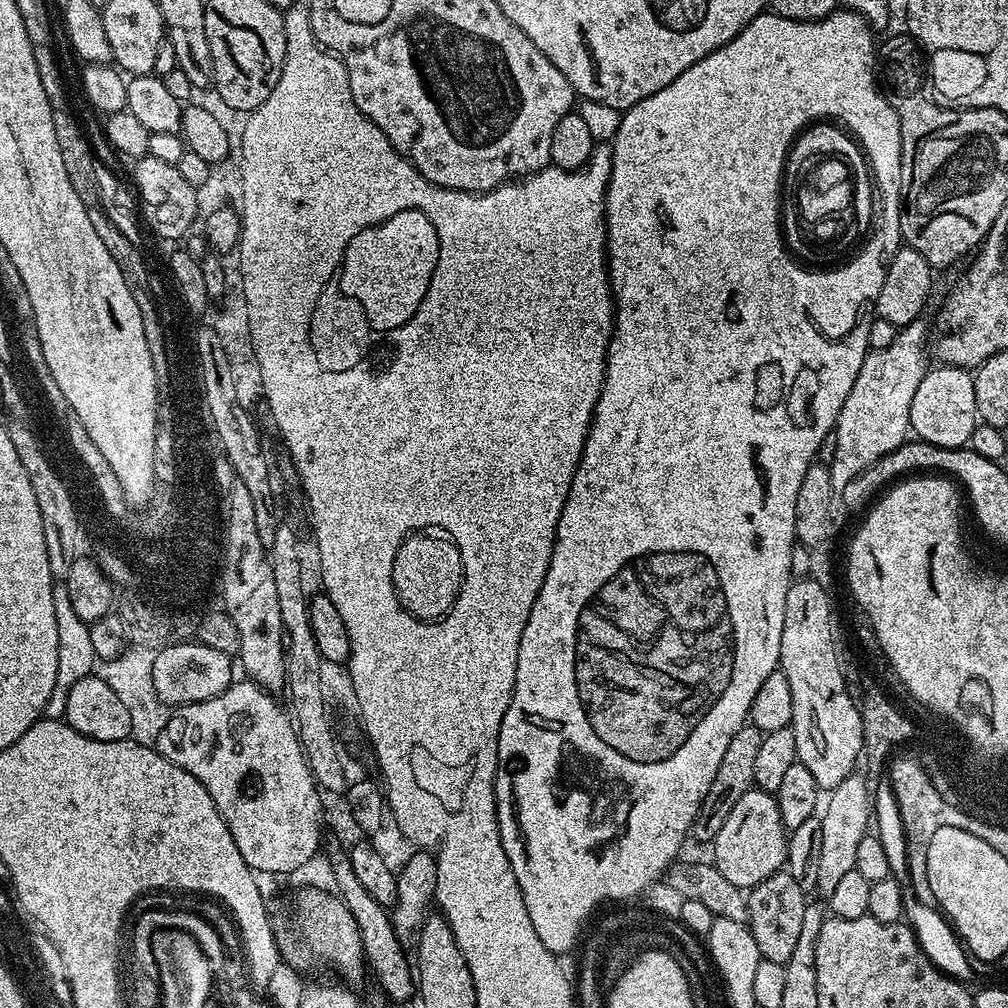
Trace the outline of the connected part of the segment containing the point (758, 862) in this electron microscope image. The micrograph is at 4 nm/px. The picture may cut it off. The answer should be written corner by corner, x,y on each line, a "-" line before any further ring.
753,786
738,798
734,810
730,810
730,818
726,818
722,830
718,830
715,840
711,841
711,859
714,867
728,881
734,882
734,886
750,890
785,867
788,841
789,833
782,822
775,795

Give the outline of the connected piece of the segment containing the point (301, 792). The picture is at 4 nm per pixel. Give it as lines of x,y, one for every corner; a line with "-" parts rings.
248,678
243,680
241,684
240,681
232,683
220,696
202,702
194,702
193,704
179,705
169,715
162,732
156,736
155,749
163,754
167,760
174,762
174,766
194,774
194,778
198,778
198,782
202,782
202,786
206,786
206,794
210,794
210,798
214,798
214,806
218,806
218,814
222,814
222,818
230,830
230,838
234,838
234,846
238,846
238,854
242,854
246,866
250,866
252,871
257,874
263,874
263,872
290,874
294,870
298,870
298,866
304,865
308,859
314,858
321,851
320,826
322,830
322,821
325,819
324,806
321,803
322,792
312,776
312,771
308,768
304,751
300,745
300,737
296,734
295,723
291,715
286,711
285,705
283,703
280,705
273,693
263,690
252,680

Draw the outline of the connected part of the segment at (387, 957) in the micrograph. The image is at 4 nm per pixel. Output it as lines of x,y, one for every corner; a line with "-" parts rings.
336,858
333,859
332,865
334,866
334,878
336,879
336,892
338,893
341,900
343,900
344,904
350,910
350,914
354,914
354,922
358,922
358,930
360,931
360,937
362,938
362,946
364,947
364,956
367,962
367,965
370,967
371,973
372,970
376,974
377,980
380,982
378,984
379,991
383,992
385,997
389,1001
395,1002
395,1000
408,1000
411,998
413,999
414,996
414,968
413,965
410,963
410,956
404,953
404,944
405,941
397,934
394,930
394,926
392,925
392,917
390,915
389,909
385,907
383,904
379,904
378,902
374,902
374,898
370,898
370,894
366,894
365,888
362,886
362,882
358,882
358,878
354,878
354,866
350,866
350,862
346,858

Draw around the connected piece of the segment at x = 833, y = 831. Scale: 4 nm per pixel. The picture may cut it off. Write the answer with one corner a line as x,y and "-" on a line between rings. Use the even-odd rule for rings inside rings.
853,774
831,789
832,796
822,808
819,817
822,824
822,851
819,853
818,882
815,891
821,897
828,897
836,888
836,883
850,870
856,868
854,862
858,854
858,842
870,832
870,817
873,815
873,793
870,784
863,775
-
825,807
825,808
824,808
-
824,812
824,814
823,814

